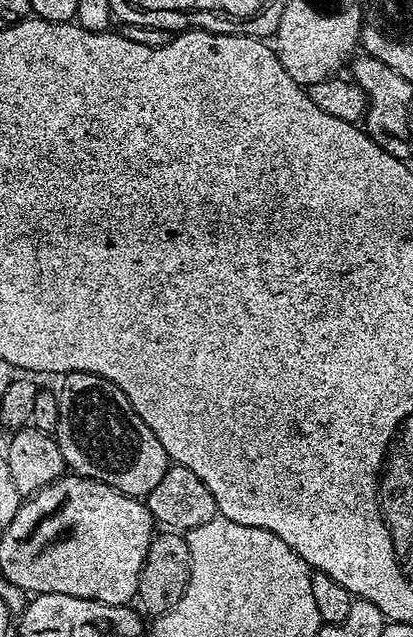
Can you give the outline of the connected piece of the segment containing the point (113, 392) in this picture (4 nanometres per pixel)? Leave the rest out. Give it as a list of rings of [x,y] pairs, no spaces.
[[[65,373],[61,381],[64,382],[58,388],[58,423],[54,436],[64,456],[65,466],[73,474],[106,483],[127,497],[147,498],[148,493],[154,491],[161,481],[162,475],[166,475],[170,464],[168,452],[162,443],[158,443],[158,435],[146,427],[146,423],[134,411],[130,399],[126,399],[126,395],[114,383],[89,373]]]

